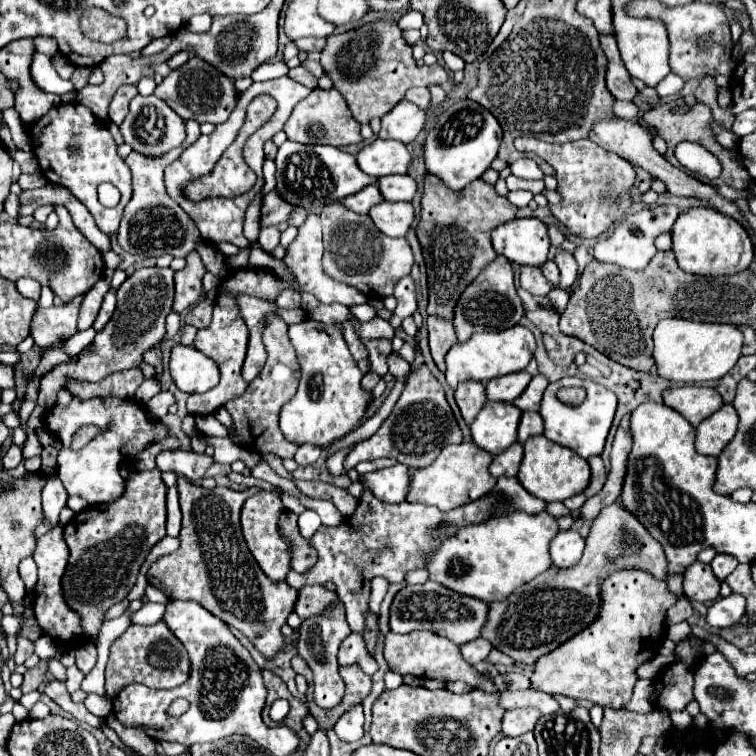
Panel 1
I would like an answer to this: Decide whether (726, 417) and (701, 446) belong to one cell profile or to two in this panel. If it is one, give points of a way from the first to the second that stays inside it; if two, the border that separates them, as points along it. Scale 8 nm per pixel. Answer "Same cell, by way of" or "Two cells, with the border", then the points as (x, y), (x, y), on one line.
Same cell, by way of (713, 433)

